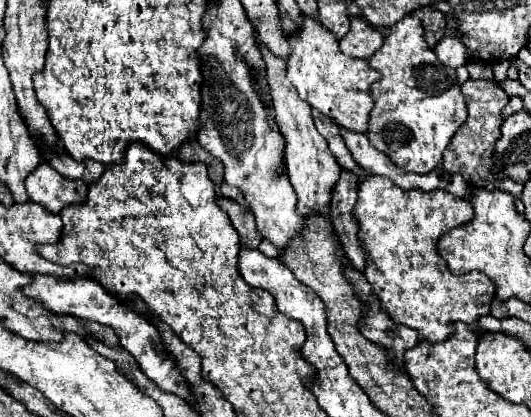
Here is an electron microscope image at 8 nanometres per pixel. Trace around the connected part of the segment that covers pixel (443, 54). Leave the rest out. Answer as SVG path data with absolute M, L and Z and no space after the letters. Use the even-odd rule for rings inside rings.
M446 36L436 48L436 56L450 68L460 68L466 64L466 46L456 36Z

